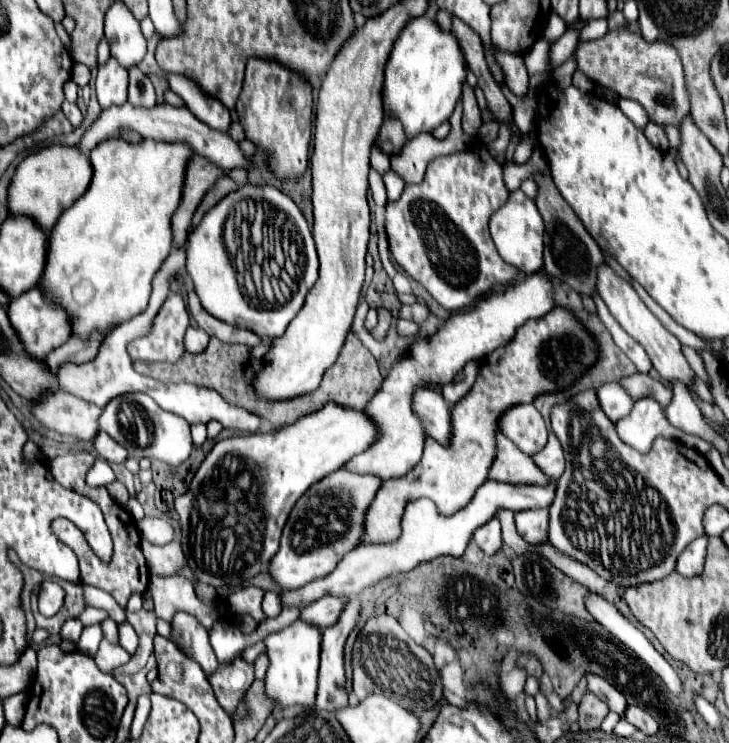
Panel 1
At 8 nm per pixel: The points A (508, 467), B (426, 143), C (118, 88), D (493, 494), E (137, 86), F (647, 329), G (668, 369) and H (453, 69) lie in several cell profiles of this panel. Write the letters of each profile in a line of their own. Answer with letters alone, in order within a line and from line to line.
A
B
C
D
E
F G
H

